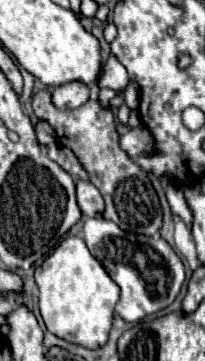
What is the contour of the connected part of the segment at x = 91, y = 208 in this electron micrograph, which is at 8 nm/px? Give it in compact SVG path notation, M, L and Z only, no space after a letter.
M75 180L75 188L77 188L77 204L83 216L101 216L103 214L101 192L87 180Z

